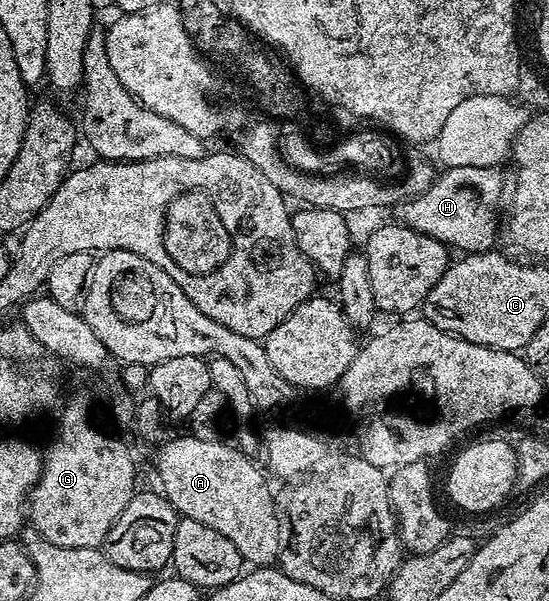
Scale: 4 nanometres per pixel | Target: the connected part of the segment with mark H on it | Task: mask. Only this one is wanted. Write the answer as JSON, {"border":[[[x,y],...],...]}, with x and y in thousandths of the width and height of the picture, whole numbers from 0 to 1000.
{"border":[[[814,276],[792,295],[791,304],[770,323],[727,336],[721,344],[723,368],[767,389],[801,399],[814,413],[825,413],[843,424],[883,423],[894,414],[900,394],[911,389],[907,341],[916,341],[914,290],[907,276]]]}

